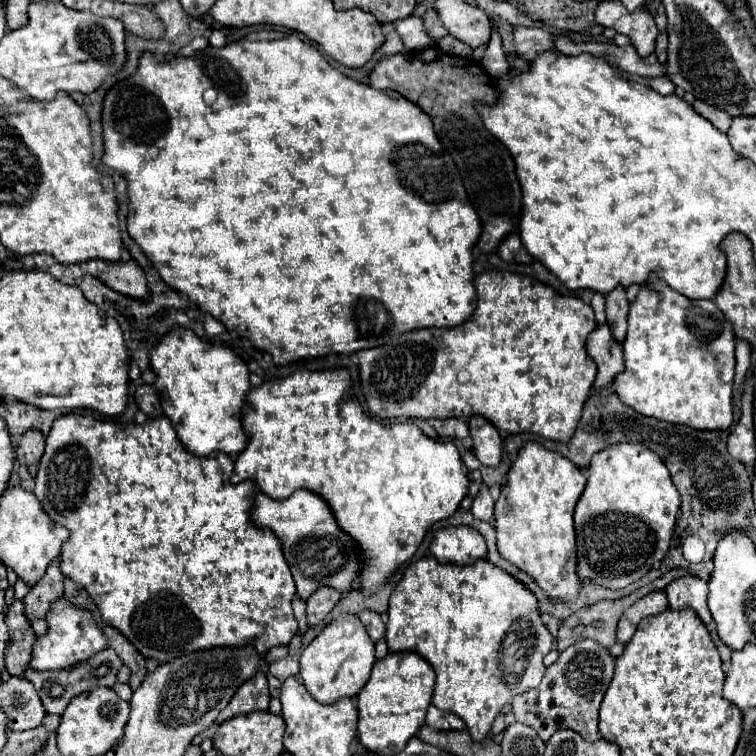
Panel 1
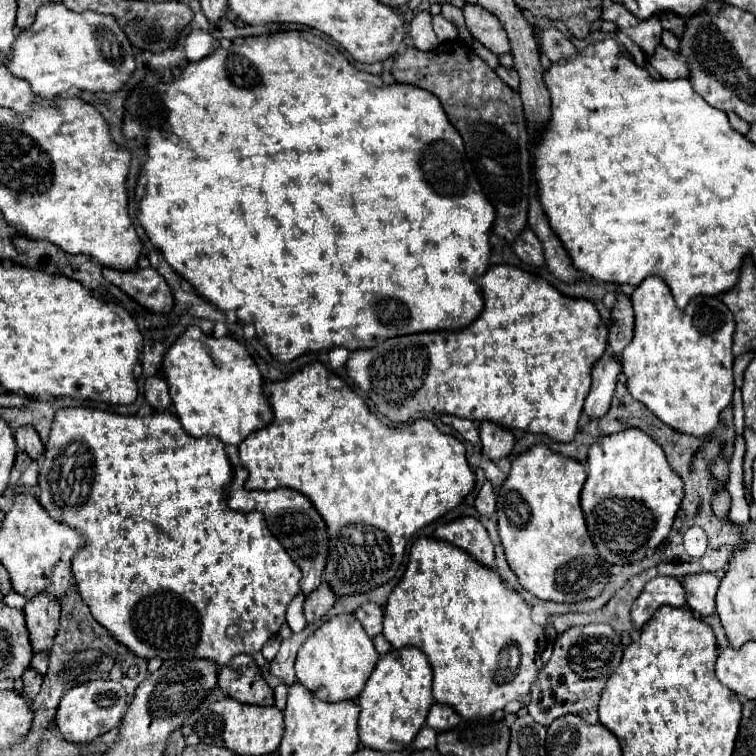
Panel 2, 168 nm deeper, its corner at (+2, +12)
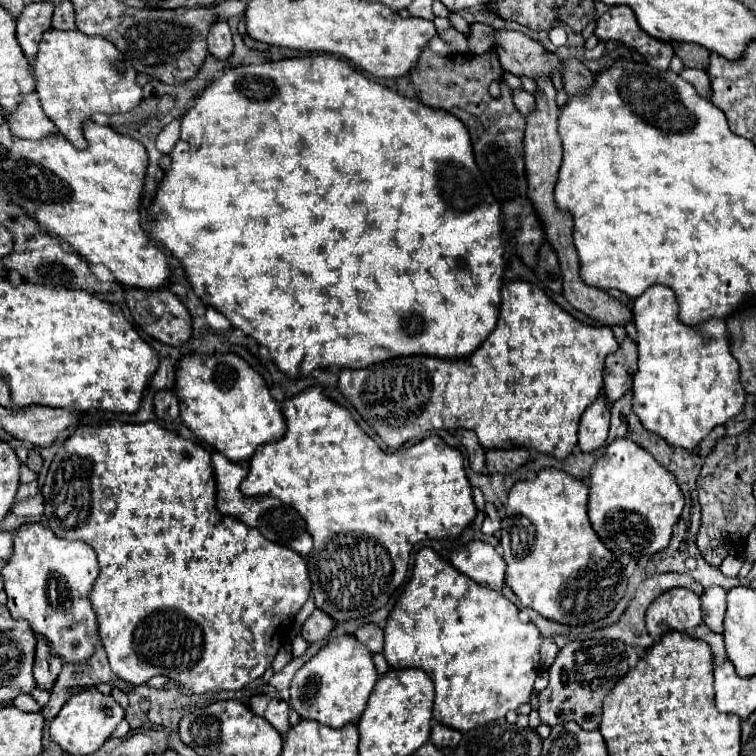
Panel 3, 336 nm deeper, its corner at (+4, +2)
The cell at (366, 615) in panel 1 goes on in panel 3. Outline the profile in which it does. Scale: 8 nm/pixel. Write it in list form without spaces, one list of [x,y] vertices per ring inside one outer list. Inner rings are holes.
[[[362,624],[362,626],[354,632],[354,636],[356,636],[364,646],[368,646],[368,650],[370,650],[372,654],[382,652],[384,634],[382,634],[382,628],[380,628],[380,626],[376,626],[376,624]]]

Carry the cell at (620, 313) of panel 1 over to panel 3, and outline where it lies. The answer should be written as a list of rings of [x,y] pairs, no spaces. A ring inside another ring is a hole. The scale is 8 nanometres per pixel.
[[[630,336],[618,346],[614,354],[606,358],[604,366],[604,394],[610,402],[618,400],[626,390],[632,388],[632,376],[636,372],[636,344]]]

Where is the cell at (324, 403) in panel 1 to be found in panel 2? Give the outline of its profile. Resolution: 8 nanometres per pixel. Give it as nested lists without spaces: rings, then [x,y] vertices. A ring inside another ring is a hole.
[[[324,364],[304,366],[286,380],[268,382],[264,390],[274,408],[274,422],[252,432],[240,444],[240,462],[250,474],[244,486],[248,490],[286,486],[308,496],[328,528],[330,546],[324,582],[336,596],[364,594],[392,580],[402,564],[408,540],[420,528],[462,504],[474,490],[474,472],[468,466],[460,440],[442,434],[430,420],[388,428],[368,410],[366,402]]]

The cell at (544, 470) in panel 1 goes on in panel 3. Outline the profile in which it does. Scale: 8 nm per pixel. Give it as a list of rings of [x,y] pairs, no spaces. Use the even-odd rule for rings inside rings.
[[[542,468],[534,480],[518,480],[508,492],[504,508],[500,544],[506,560],[506,584],[528,608],[534,608],[548,620],[562,624],[588,624],[604,618],[626,592],[626,580],[622,576],[620,562],[612,556],[610,576],[610,550],[600,542],[590,526],[588,514],[588,486],[556,468]]]

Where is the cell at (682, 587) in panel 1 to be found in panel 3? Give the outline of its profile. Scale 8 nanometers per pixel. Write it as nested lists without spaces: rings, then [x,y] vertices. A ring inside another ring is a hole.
[[[712,586],[708,588],[702,596],[702,618],[704,624],[710,626],[710,630],[714,632],[722,632],[722,618],[724,618],[724,610],[726,610],[726,590],[720,586]]]

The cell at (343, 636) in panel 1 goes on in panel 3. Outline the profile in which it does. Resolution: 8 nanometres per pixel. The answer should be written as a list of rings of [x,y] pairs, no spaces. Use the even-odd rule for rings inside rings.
[[[354,636],[332,638],[318,650],[292,678],[290,706],[302,718],[314,718],[320,724],[340,728],[348,722],[356,724],[364,712],[368,696],[378,680],[378,672],[372,662],[372,652],[362,646]]]

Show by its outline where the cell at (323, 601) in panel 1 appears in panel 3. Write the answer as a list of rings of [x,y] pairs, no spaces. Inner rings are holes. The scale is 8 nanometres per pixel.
[[[314,610],[310,618],[302,624],[302,636],[308,644],[318,642],[324,640],[332,628],[334,628],[334,620],[328,614],[322,614],[322,610]]]

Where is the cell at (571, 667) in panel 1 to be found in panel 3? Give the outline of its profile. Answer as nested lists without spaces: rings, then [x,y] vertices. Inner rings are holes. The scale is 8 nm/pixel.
[[[574,640],[568,642],[550,666],[550,682],[538,694],[540,722],[560,726],[574,720],[584,730],[596,730],[602,716],[602,700],[614,684],[628,672],[626,644],[620,640]]]

